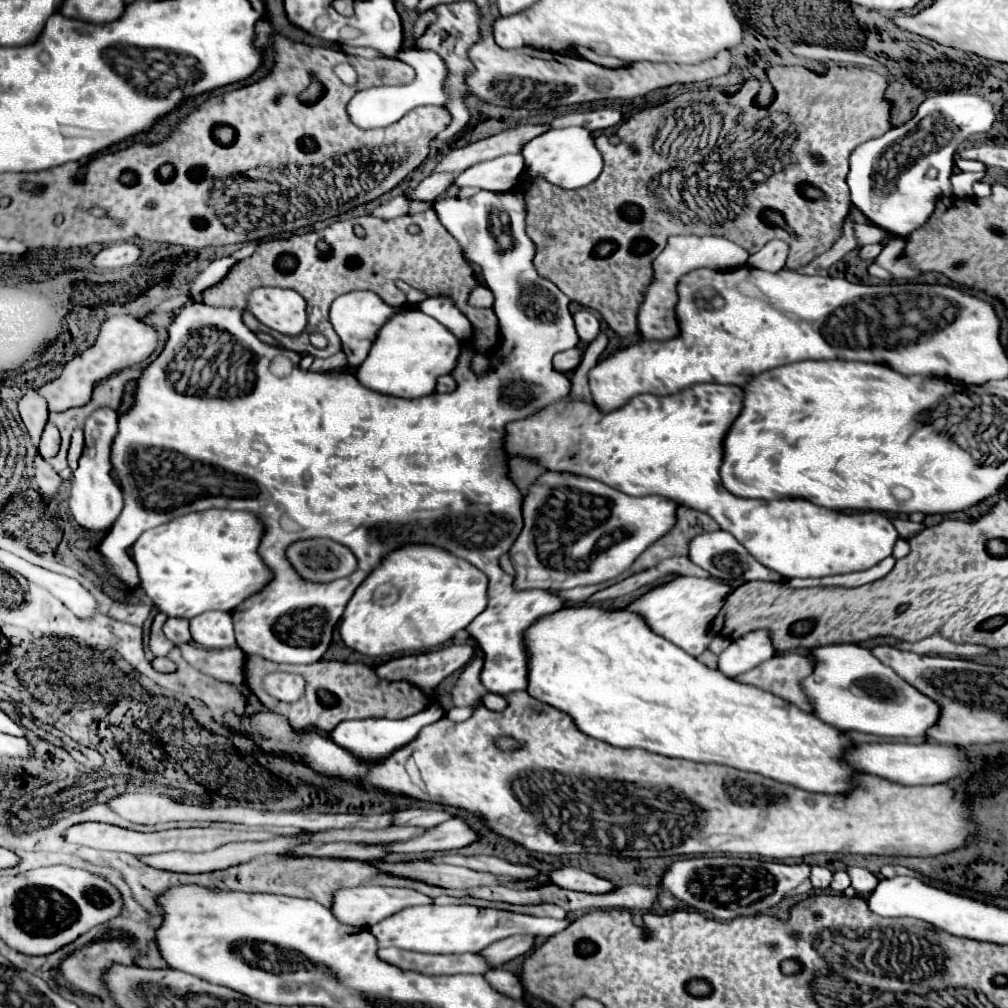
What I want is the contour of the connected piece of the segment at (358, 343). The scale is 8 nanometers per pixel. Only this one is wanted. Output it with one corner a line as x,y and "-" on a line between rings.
352,291
352,293
338,297
332,303
330,323
342,341
342,353
346,355
350,367
358,367
366,359
366,355
372,347
370,343
375,340
380,325
384,325
384,321
394,313
396,313
396,309
386,305
384,301
380,301
380,297
372,291

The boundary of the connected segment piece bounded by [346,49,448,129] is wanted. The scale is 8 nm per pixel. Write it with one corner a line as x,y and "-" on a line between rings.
406,49
400,53
400,59
410,59
410,65
416,69
416,79
406,87
370,87
370,89
358,91
346,105
346,113
356,127
362,127
362,129
388,127
388,125
396,123
408,109
414,109
416,105
428,105
428,103
442,105
442,103
446,103
448,97
443,89
446,69
442,65
440,55
434,55
432,51

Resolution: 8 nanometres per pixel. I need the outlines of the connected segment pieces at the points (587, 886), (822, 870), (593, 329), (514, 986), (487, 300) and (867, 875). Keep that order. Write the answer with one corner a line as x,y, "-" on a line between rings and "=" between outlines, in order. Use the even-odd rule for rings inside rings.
562,867
558,871
552,871
550,881
558,887
566,887
572,891
584,891
584,893
610,893
616,889
612,881
596,877
578,867
=
814,865
812,867
812,875
810,875
810,881
816,889
826,889
830,887
830,881
832,881
832,873
826,869
826,867
820,867
820,865
=
578,311
574,315
574,321
576,321
576,331
584,341
584,345
590,345
600,333
600,321
590,311
=
492,968
484,975
484,979
486,979
494,989
498,989
498,993
504,993
504,995
512,997
512,999
522,999
522,997
524,997
524,991
522,991
516,975
509,971
=
478,285
478,289
474,289
474,293
470,293
468,297
468,305
472,307
492,307
492,303
494,303
494,295
484,285
=
850,867
848,875
850,875
852,887
858,895
870,895
876,889
876,883
880,883
880,879
876,875
872,875
868,869
862,869
862,867

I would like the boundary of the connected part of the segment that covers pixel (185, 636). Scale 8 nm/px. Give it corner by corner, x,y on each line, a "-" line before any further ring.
168,619
164,623
164,635
174,641
174,643
188,643
192,641
190,629
188,629
188,619

